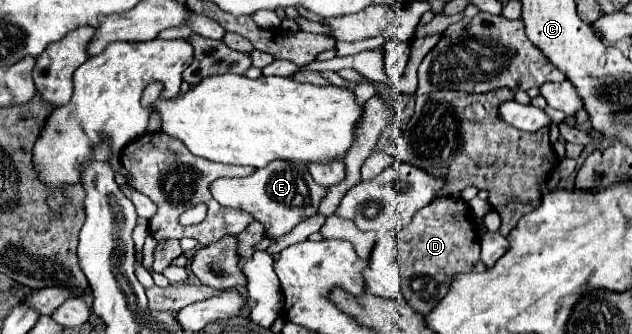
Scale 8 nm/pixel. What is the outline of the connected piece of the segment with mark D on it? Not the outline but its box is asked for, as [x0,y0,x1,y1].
[397,197,485,315]

